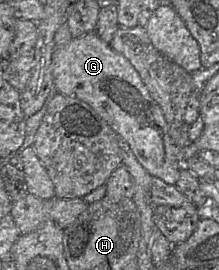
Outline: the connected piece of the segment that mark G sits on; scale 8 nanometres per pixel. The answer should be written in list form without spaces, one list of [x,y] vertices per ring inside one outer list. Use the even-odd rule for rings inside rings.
[[[96,31],[89,32],[55,46],[52,55],[52,77],[56,91],[87,103],[129,146],[135,158],[152,177],[176,186],[181,164],[169,134],[168,124],[160,106],[153,100],[138,72],[126,57],[103,41]]]

